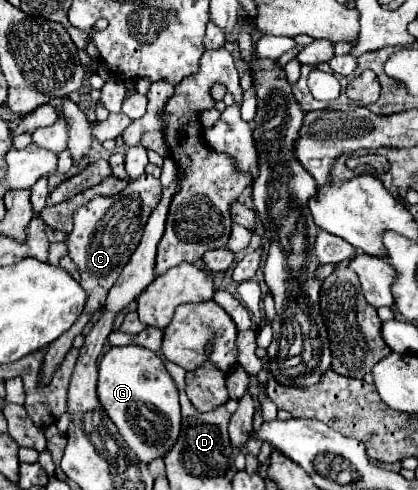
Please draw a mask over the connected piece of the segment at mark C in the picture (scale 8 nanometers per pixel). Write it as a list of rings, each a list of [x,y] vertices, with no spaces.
[[[142,174],[140,178],[130,182],[128,188],[124,188],[120,194],[108,196],[108,198],[96,196],[94,200],[90,200],[90,204],[86,204],[74,212],[74,216],[76,216],[74,230],[72,230],[66,244],[70,248],[70,258],[74,260],[74,264],[80,270],[80,286],[86,292],[86,306],[84,306],[82,314],[78,316],[76,324],[48,346],[44,362],[42,362],[42,372],[40,372],[42,386],[50,384],[56,368],[62,364],[64,356],[68,354],[68,350],[72,346],[72,340],[90,322],[92,314],[104,306],[108,290],[112,288],[112,284],[120,276],[130,252],[134,252],[134,248],[138,246],[138,240],[142,236],[142,228],[144,228],[150,212],[158,206],[160,192],[162,192],[160,180],[154,176]]]

